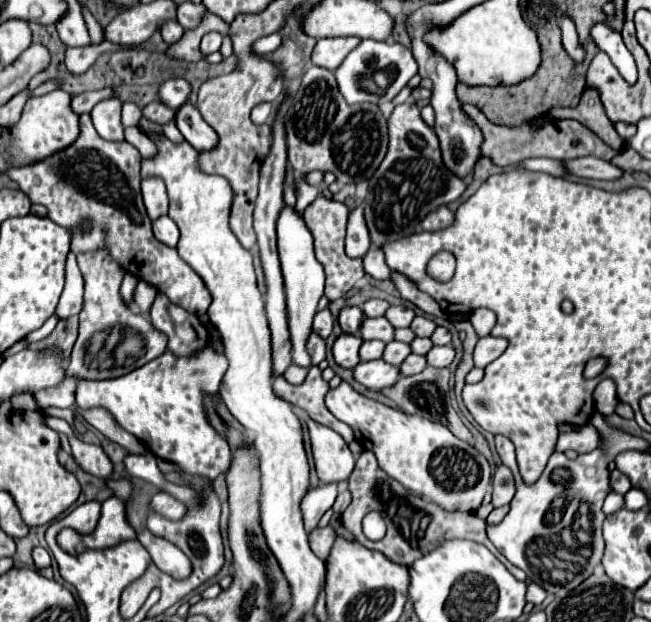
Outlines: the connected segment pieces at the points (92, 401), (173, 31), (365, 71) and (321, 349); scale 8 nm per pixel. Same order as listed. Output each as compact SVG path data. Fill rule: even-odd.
M211 345L191 357L175 357L167 351L123 377L109 381L81 381L77 387L77 405L81 409L109 409L123 429L145 443L153 443L155 457L165 457L165 461L179 463L187 474L203 475L213 481L229 467L231 449L227 441L209 427L205 397L219 391L227 365L225 355L217 353Z
M165 23L165 27L161 27L161 37L169 45L179 41L181 35L183 35L183 27L179 23Z
M363 39L347 57L345 61L335 69L335 79L337 79L337 85L339 85L339 91L341 95L345 97L347 103L363 103L363 101L369 101L369 103L385 103L385 101L391 101L405 85L407 81L417 75L417 63L411 55L411 49L399 45L399 43L391 43L391 41L375 41L375 39ZM377 69L393 69L397 71L395 79L391 81L391 85L387 87L387 91L383 95L373 95L373 93L367 93L359 87L359 77L361 75L373 75Z
M311 333L307 341L307 351L311 355L311 365L319 365L325 359L325 341L319 335Z

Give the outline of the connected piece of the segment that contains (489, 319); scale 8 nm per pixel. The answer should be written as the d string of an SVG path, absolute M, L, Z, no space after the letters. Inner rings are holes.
M477 309L471 313L471 323L475 329L481 327L481 337L485 337L495 325L495 313L491 309Z

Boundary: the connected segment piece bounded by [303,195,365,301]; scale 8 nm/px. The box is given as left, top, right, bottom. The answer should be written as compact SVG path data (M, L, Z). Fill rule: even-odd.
M317 197L303 213L303 219L313 235L315 251L321 251L321 265L325 265L325 295L329 301L335 301L343 297L347 291L353 289L353 285L365 275L363 261L351 259L345 255L345 225L347 225L347 207L343 203Z

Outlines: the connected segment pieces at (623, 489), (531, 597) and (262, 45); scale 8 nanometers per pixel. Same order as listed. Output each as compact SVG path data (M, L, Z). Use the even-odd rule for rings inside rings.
M611 471L611 487L615 493L619 495L625 495L629 489L631 489L631 481L621 473L621 471Z
M529 583L527 585L527 593L525 593L525 599L533 605L539 605L543 599L547 597L547 591L543 587L539 587L537 583Z
M271 33L271 35L265 35L265 37L257 39L257 41L253 43L251 49L253 49L253 53L263 55L263 53L271 53L271 51L275 51L279 45L281 45L281 35Z

